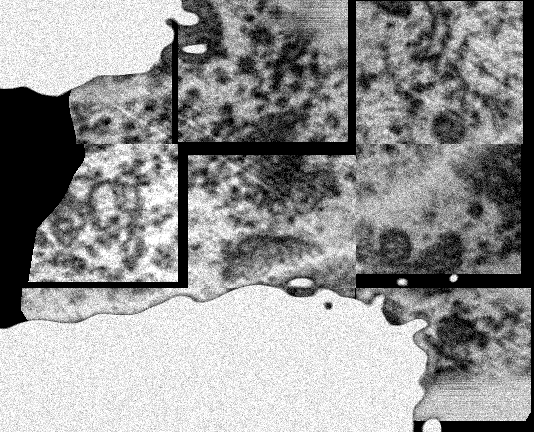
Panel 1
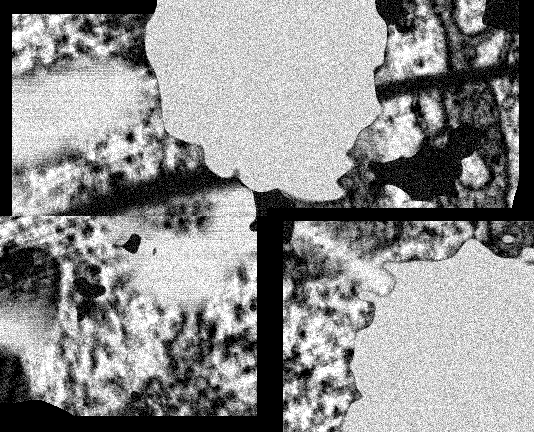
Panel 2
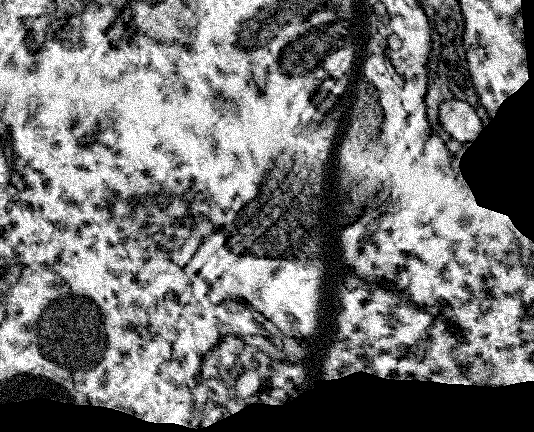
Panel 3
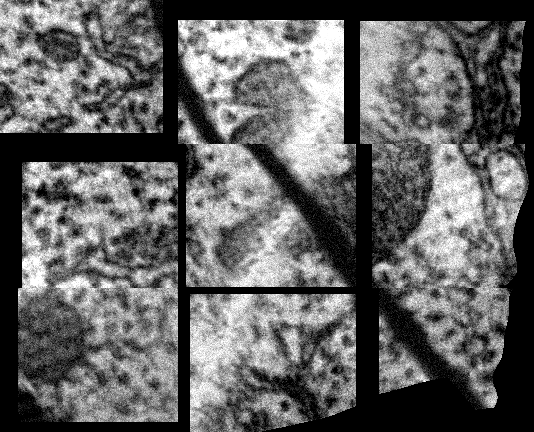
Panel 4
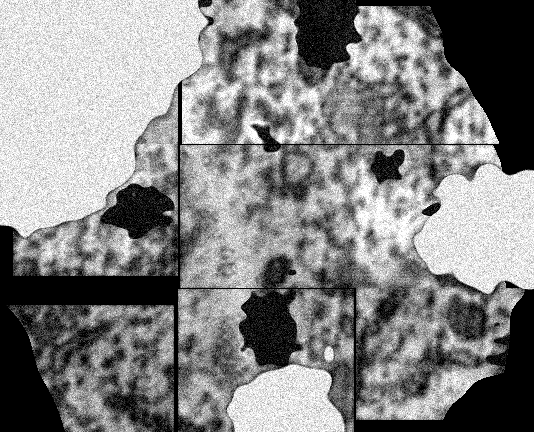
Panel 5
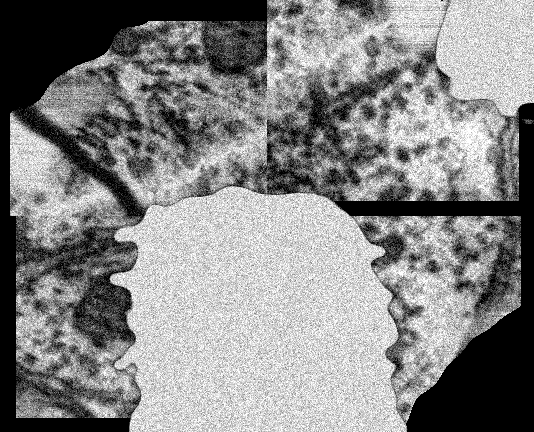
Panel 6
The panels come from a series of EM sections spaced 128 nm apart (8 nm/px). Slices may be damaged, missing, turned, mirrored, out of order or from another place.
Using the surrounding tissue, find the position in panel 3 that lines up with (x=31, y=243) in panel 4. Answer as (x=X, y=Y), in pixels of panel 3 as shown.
(x=42, y=211)

